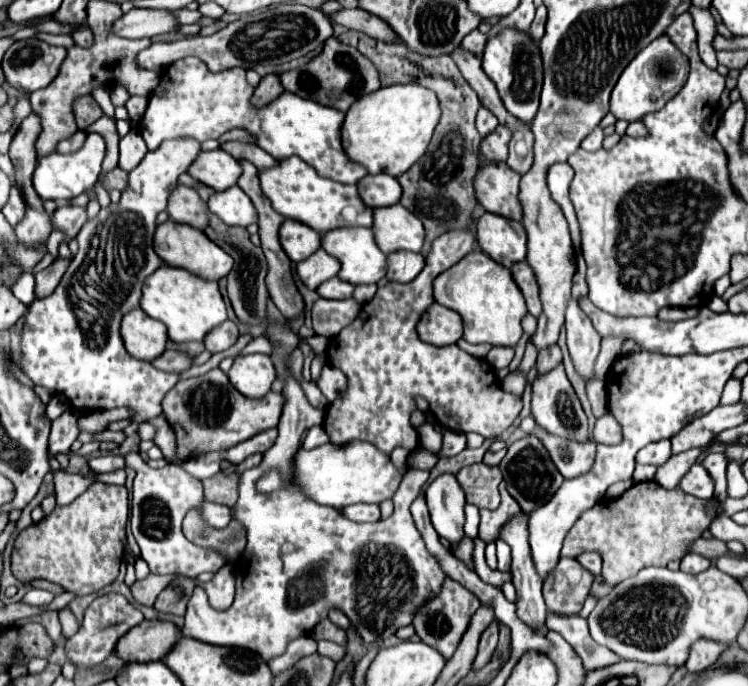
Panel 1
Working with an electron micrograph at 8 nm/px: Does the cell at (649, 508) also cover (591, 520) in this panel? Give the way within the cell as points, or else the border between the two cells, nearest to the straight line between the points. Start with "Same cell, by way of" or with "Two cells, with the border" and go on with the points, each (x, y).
Same cell, by way of (621, 521)

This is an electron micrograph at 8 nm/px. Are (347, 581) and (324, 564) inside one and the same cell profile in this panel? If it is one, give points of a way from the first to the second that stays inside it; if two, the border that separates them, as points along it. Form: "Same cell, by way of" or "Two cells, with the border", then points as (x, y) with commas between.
Same cell, by way of (340, 580)

